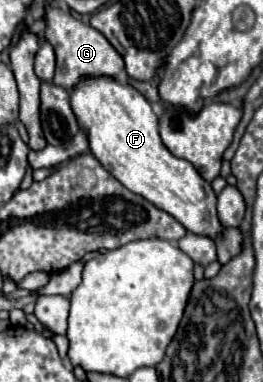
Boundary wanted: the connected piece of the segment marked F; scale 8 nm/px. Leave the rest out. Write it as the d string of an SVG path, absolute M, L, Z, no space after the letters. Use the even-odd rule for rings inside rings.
M105 75L83 77L69 95L71 109L87 135L91 153L117 181L161 211L173 215L187 231L213 241L219 239L225 227L217 217L217 195L211 183L207 183L189 161L169 153L159 137L157 115L135 87Z

